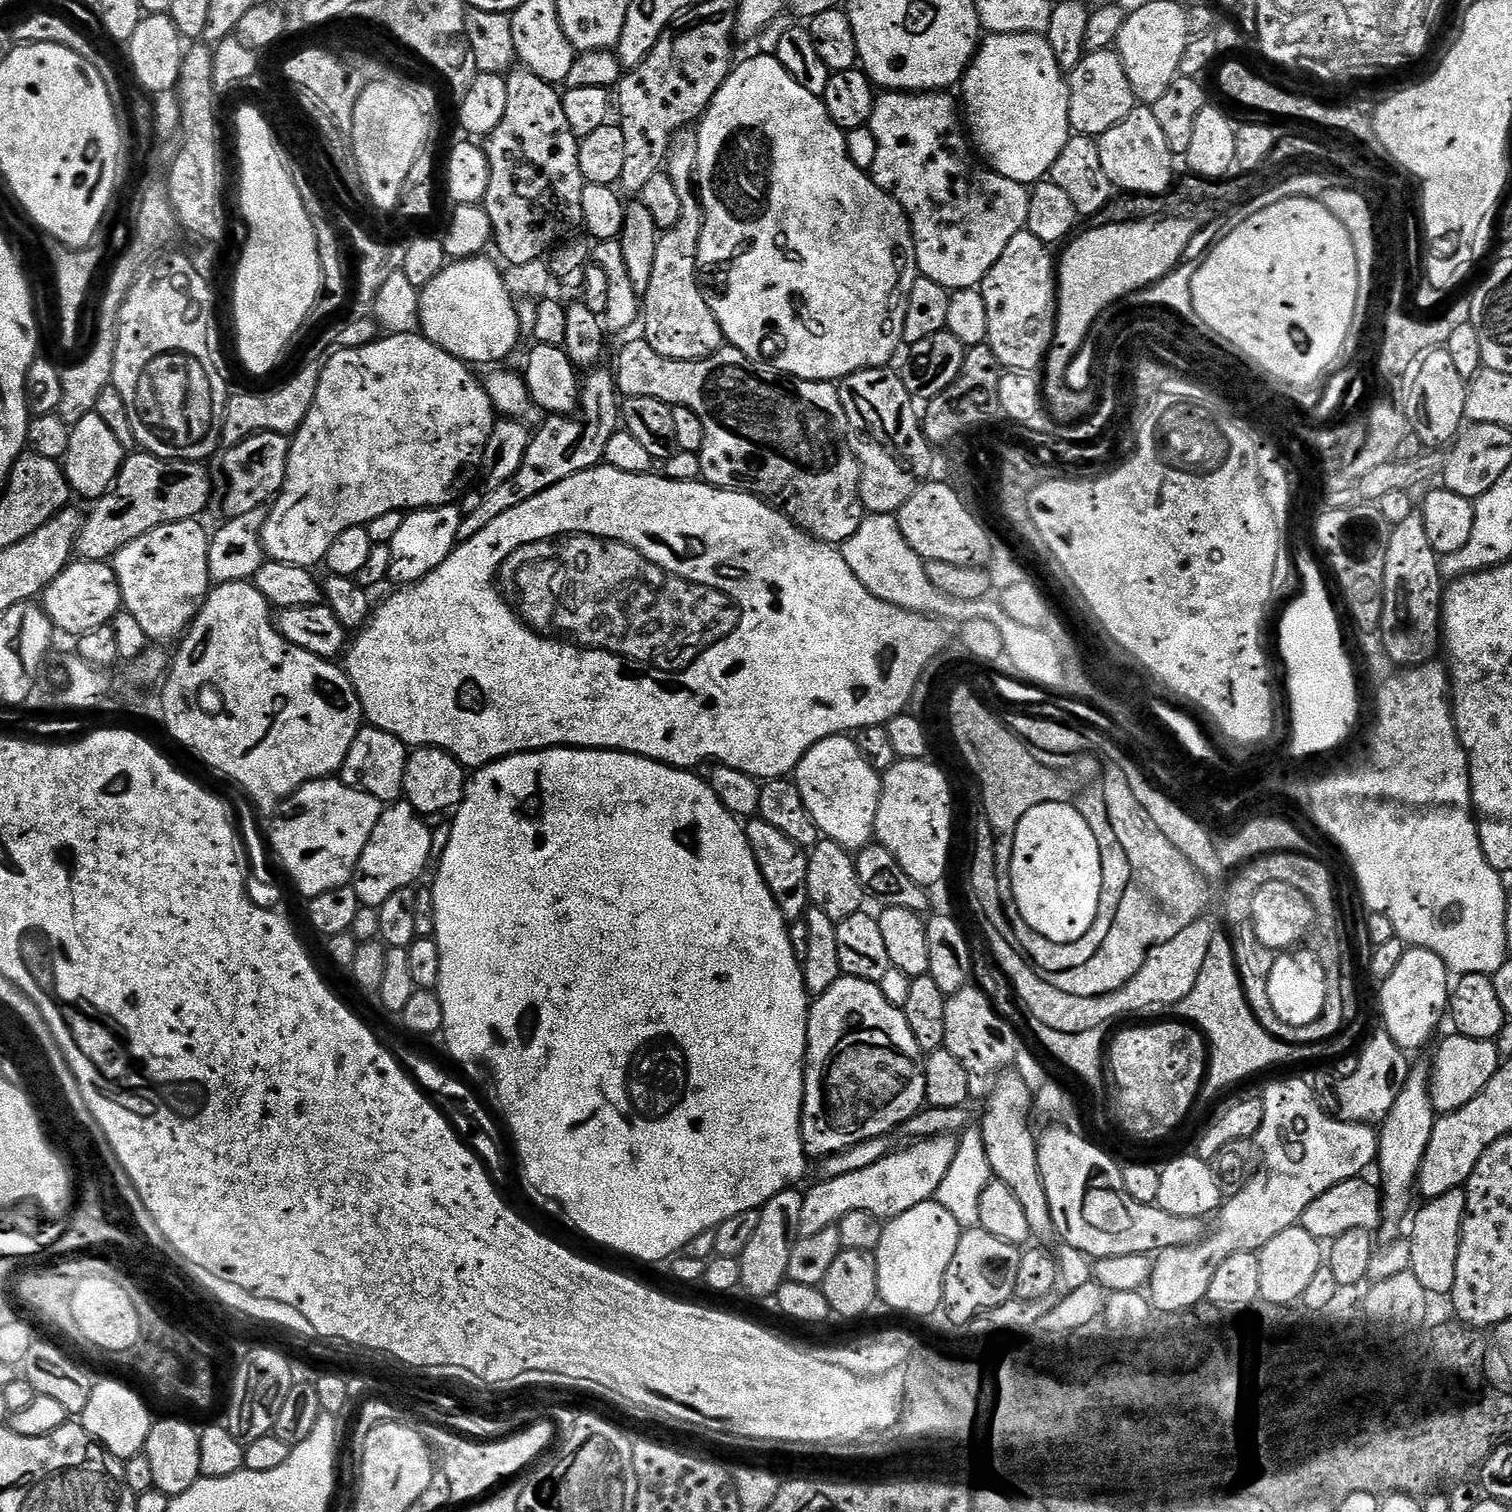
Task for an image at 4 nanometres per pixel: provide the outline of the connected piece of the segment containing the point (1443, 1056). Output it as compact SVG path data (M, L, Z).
M1451 1034L1436 1048L1436 1057L1430 1060L1430 1083L1432 1106L1437 1113L1453 1112L1470 1102L1494 1078L1502 1057L1496 1049L1495 1040L1475 1040L1459 1034Z

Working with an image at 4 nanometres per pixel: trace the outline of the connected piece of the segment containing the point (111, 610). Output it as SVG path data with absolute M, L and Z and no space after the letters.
M73 559L62 570L62 574L58 574L58 578L44 588L42 607L53 629L60 631L61 628L69 632L72 638L78 638L90 630L98 630L98 626L111 624L122 608L116 572L111 563L103 560Z

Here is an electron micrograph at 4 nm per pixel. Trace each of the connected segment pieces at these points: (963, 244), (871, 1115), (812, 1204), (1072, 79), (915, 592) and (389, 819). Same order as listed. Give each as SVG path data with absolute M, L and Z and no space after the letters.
M944 90L938 92L885 91L883 94L877 95L876 105L872 107L872 117L868 120L866 126L874 134L874 142L878 146L878 154L875 155L874 166L870 170L871 178L883 192L890 194L899 202L906 214L908 225L912 228L912 241L916 251L916 267L919 275L938 282L946 289L955 290L958 288L974 288L980 285L986 278L988 271L994 266L994 262L998 262L998 258L1002 258L1002 250L1006 250L1010 238L1014 238L1014 234L1025 231L1028 223L1028 197L1030 192L1025 185L993 172L987 166L981 166L976 172L977 157L974 155L973 145L966 135L966 128L962 123L962 112L958 107L957 97L955 100L954 97L948 95L952 94Z
M841 975L840 980L834 982L834 986L830 986L830 990L826 990L826 994L815 997L811 1001L808 1010L808 1058L804 1065L804 1112L800 1116L800 1137L804 1139L805 1153L812 1158L823 1158L846 1150L858 1142L866 1142L870 1138L895 1133L901 1124L906 1123L915 1112L925 1107L924 1062L925 1057L920 1051L918 1042L914 1042L914 1033L910 1030L910 1022L906 1022L904 1009L890 1006L890 1002L886 1002L886 998L882 998L879 984L871 984L862 978Z
M932 1136L929 1140L918 1140L909 1143L909 1148L894 1150L886 1158L874 1162L874 1166L866 1166L866 1170L854 1170L850 1174L842 1174L842 1178L825 1179L824 1184L816 1184L812 1189L804 1192L804 1201L798 1213L798 1232L800 1236L819 1234L839 1224L846 1214L854 1210L866 1210L874 1214L879 1220L890 1221L898 1214L906 1214L914 1206L933 1199L942 1186L942 1178L946 1178L946 1170L950 1170L950 1162L954 1162L957 1141L951 1136Z
M1114 50L1088 52L1067 77L1070 94L1068 127L1073 133L1098 138L1129 116L1138 101L1126 78L1120 55Z
M895 515L863 517L854 534L842 545L846 566L879 600L885 600L904 608L907 612L922 612L933 618L945 618L952 612L954 602L937 590L930 578L926 578L925 561L920 559L906 542Z
M407 802L389 804L381 811L374 834L370 834L366 850L362 850L354 877L354 887L363 907L380 909L390 894L398 894L398 890L417 883L415 880L423 874L432 856L432 832L428 824Z

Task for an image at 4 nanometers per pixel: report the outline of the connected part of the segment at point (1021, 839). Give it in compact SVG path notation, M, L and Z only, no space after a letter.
M1071 803L1034 806L1034 810L1030 810L1030 814L1022 818L1022 822L1018 822L1014 838L1010 896L1020 912L1020 920L1040 940L1049 940L1051 944L1078 942L1078 938L1088 936L1094 929L1100 893L1102 865L1097 841L1079 810Z

